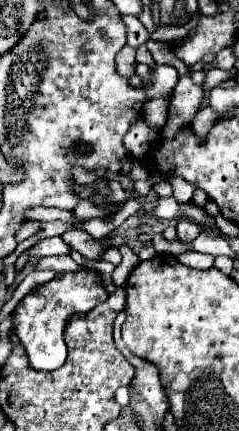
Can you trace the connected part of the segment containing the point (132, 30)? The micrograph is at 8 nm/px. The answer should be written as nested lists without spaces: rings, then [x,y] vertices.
[[[121,16],[121,20],[123,20],[125,28],[127,28],[127,44],[129,44],[131,48],[139,48],[141,44],[147,42],[149,34],[147,34],[147,30],[143,28],[143,24],[139,22],[137,16]]]

